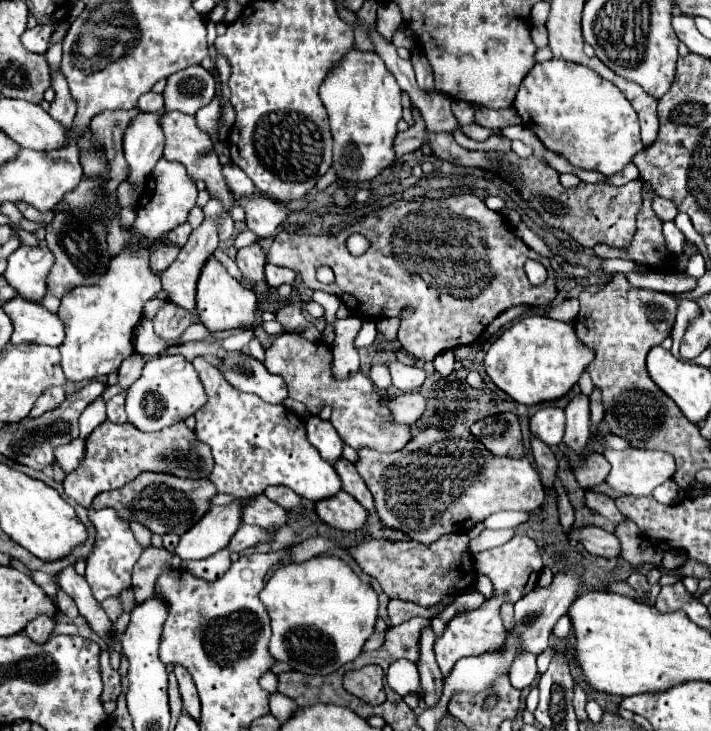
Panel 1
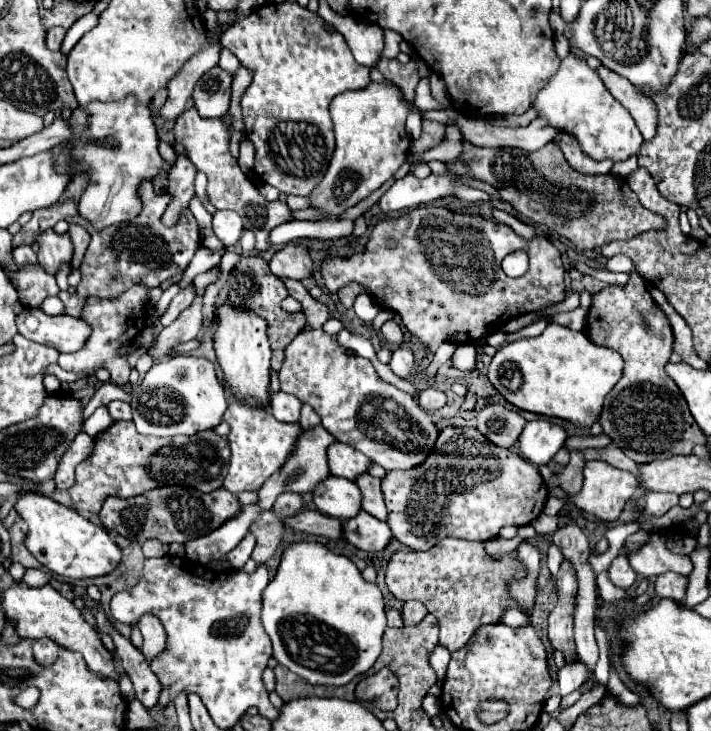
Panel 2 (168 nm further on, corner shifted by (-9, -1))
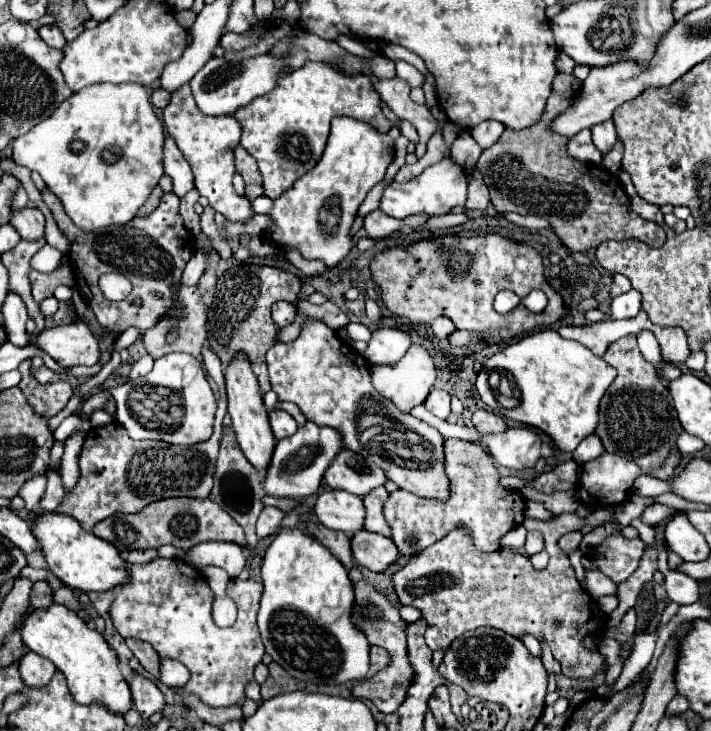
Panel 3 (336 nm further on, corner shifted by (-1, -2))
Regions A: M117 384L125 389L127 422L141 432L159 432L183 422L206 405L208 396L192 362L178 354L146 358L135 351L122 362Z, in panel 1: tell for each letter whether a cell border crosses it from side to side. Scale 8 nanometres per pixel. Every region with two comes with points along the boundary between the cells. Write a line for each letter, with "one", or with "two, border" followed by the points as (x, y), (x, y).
A: two, border (147, 358), (139, 376), (125, 389)

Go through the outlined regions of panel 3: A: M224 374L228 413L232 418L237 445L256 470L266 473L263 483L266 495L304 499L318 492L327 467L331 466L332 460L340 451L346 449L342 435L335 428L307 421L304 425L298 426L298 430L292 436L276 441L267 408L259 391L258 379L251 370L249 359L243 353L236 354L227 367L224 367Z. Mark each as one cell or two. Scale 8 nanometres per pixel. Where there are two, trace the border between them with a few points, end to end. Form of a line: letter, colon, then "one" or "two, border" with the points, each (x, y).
A: two, border (277, 441), (271, 454), (270, 463), (265, 471)

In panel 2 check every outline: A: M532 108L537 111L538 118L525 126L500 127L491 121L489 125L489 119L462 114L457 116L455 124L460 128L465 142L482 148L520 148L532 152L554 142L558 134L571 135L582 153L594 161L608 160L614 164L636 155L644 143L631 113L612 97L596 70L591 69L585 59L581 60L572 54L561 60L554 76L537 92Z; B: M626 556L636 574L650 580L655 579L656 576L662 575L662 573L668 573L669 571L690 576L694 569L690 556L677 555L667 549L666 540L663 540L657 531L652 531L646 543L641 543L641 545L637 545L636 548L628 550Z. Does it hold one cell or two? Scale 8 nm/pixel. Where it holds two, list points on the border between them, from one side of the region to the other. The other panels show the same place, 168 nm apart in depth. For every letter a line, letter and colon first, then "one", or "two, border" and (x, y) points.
A: two, border (537, 118), (543, 118), (558, 133)
B: one

